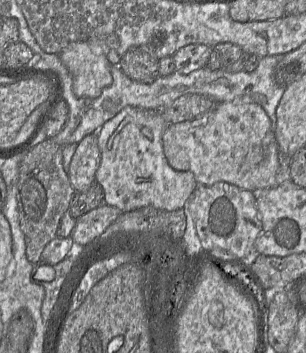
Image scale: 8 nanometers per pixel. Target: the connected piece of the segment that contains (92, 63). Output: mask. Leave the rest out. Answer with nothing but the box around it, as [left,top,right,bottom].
[59,43,113,98]

